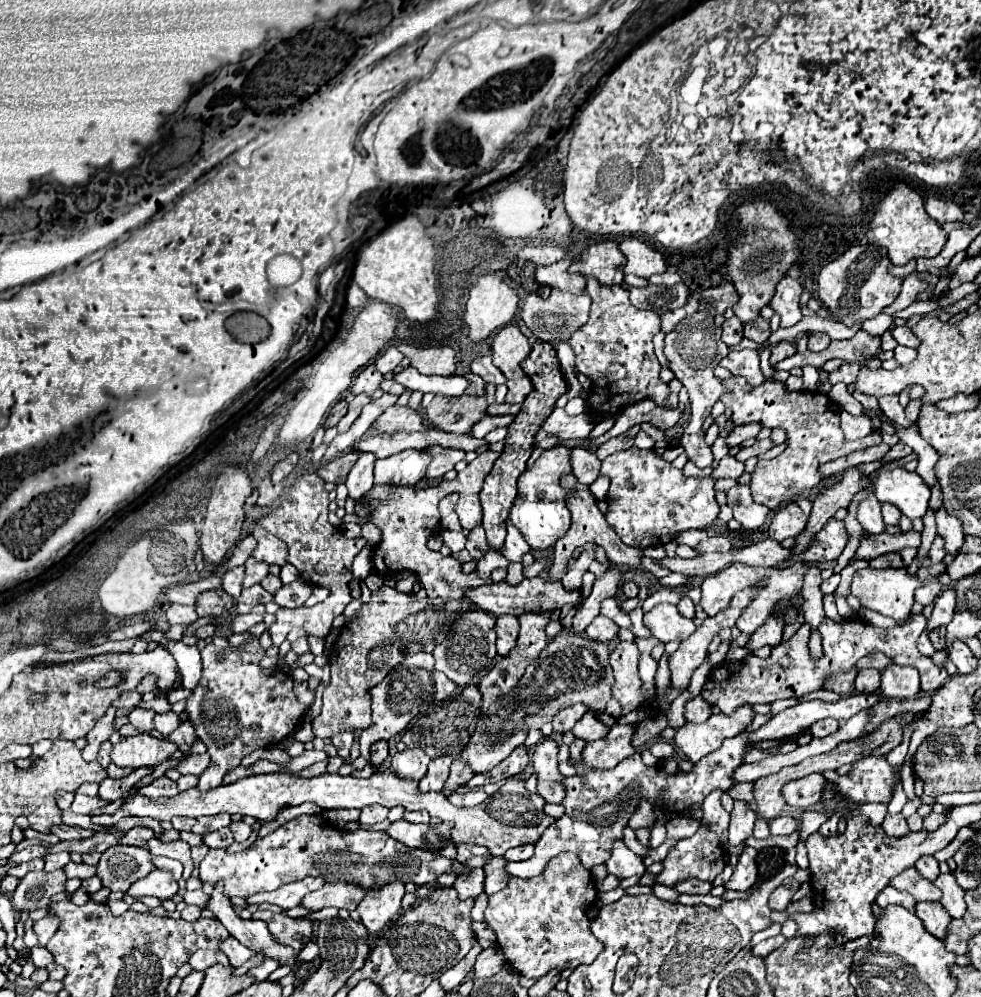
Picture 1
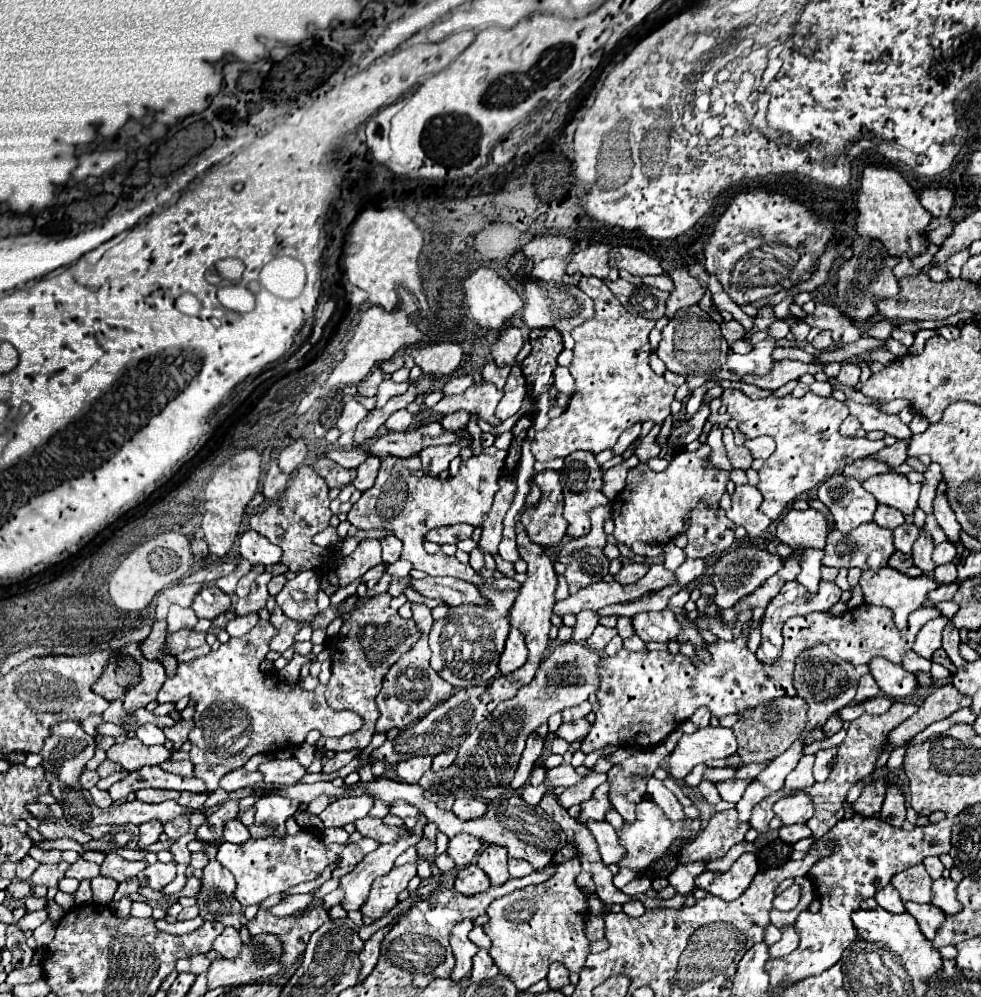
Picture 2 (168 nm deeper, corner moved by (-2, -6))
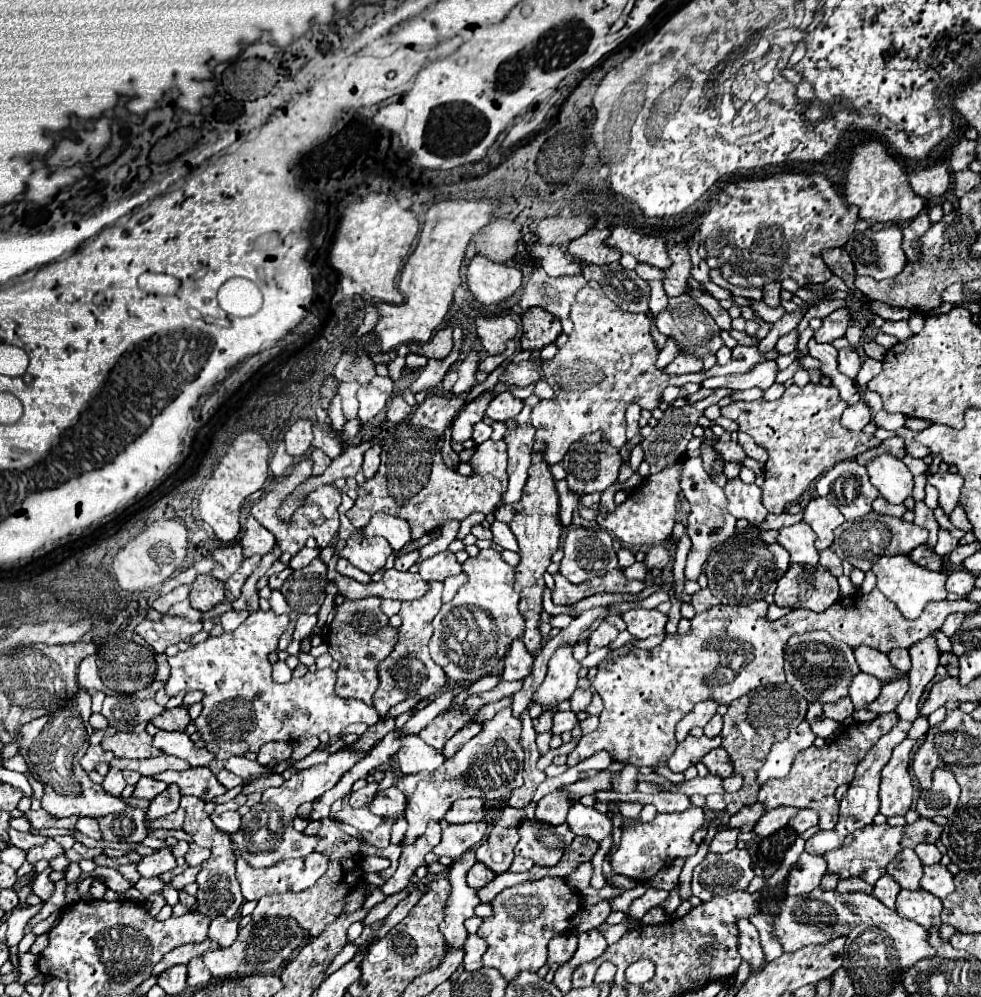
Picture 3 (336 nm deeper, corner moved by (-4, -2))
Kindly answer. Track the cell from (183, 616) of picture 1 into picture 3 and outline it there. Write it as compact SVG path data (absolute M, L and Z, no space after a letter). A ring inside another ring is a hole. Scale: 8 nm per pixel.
M182 601L182 603L172 605L168 613L170 613L170 615L176 615L176 617L184 617L184 619L188 619L188 621L200 621L200 619L202 619L202 613L196 611L188 601Z

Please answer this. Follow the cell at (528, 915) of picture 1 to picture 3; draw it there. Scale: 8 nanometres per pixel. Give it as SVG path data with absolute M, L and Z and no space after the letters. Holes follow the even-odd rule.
M546 877L504 889L494 897L492 907L492 917L478 927L478 937L488 943L482 961L486 967L498 969L508 981L514 981L522 971L538 971L546 965L548 941L570 931L570 921L580 911L580 897L566 885L566 879Z

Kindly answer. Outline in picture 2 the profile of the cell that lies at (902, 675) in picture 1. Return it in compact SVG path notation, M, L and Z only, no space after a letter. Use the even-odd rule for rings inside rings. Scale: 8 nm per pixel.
M874 657L870 663L870 673L876 679L878 687L882 689L884 695L892 697L892 699L904 699L916 693L918 681L912 673L904 671L900 665L882 659L882 657Z

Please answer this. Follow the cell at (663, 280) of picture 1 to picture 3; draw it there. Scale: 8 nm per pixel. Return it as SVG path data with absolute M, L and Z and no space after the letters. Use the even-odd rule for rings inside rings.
M638 263L638 265L636 265L636 273L638 273L638 277L642 277L642 279L646 279L646 281L664 281L664 271L654 269L654 267L650 267L650 265Z

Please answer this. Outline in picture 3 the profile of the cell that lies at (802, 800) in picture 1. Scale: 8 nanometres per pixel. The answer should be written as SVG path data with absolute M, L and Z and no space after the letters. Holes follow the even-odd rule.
M776 807L776 809L770 809L766 811L760 821L756 823L754 831L760 835L760 837L768 837L770 833L782 829L794 815L798 813L796 807Z

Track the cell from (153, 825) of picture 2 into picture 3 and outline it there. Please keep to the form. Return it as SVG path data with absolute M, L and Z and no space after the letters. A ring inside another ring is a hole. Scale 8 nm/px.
M170 785L166 791L162 791L148 807L148 813L146 813L146 821L156 821L168 813L172 813L174 809L178 809L178 803L180 803L180 791L176 785Z

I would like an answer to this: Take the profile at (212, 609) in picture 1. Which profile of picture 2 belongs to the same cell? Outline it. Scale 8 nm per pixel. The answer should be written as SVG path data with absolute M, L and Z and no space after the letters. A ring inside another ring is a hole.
M204 585L200 593L196 593L192 609L198 619L214 619L220 613L226 613L232 605L232 599L226 593L220 593L216 585Z

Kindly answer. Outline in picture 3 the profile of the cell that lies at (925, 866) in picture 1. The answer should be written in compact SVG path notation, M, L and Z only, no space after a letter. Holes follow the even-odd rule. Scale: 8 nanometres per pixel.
M930 843L916 845L914 851L916 851L916 855L920 857L920 861L922 861L924 865L936 865L936 863L940 863L940 859L942 859L940 851L936 849L936 845L930 845Z

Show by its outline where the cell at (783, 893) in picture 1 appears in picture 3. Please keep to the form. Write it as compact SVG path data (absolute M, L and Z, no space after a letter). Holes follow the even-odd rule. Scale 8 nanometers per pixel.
M802 853L798 863L790 869L790 877L786 883L788 895L808 895L812 889L820 885L822 875L826 873L826 861L822 855Z

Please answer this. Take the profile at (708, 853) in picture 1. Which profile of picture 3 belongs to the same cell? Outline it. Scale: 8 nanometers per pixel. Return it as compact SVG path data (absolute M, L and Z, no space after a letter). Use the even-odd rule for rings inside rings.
M758 803L746 805L746 807L740 809L736 815L730 815L726 827L730 827L730 829L740 829L740 833L742 833L742 831L752 831L754 825L758 823L758 819L762 817L762 813L764 813L762 805L758 805Z

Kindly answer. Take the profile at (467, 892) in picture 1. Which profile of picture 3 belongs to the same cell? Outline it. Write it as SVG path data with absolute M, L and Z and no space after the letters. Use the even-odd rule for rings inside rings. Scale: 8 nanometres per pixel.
M474 863L474 865L470 867L468 875L466 875L466 881L468 881L468 887L472 887L472 889L478 891L478 889L482 889L486 883L490 883L494 877L496 877L496 875L490 873L490 869L486 869L486 865Z

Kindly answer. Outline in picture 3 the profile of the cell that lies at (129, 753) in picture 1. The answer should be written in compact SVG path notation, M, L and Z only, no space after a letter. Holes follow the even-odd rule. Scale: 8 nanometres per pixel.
M146 731L116 733L114 737L102 741L102 749L112 751L116 757L126 757L126 759L150 759L162 755L162 751L152 745L152 737Z

